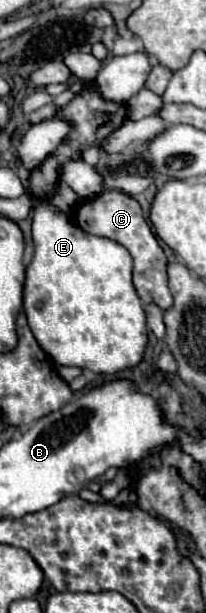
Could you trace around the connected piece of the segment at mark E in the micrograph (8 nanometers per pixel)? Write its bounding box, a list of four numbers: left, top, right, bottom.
[24,206,148,374]

